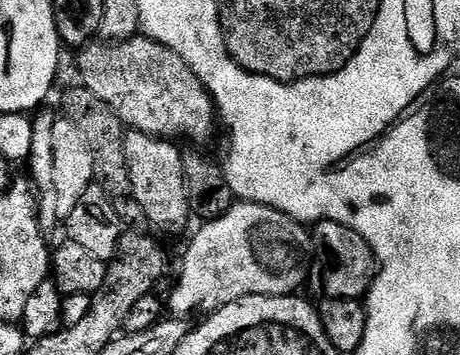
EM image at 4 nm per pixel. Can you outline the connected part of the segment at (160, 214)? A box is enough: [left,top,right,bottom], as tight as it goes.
[122,130,192,232]

